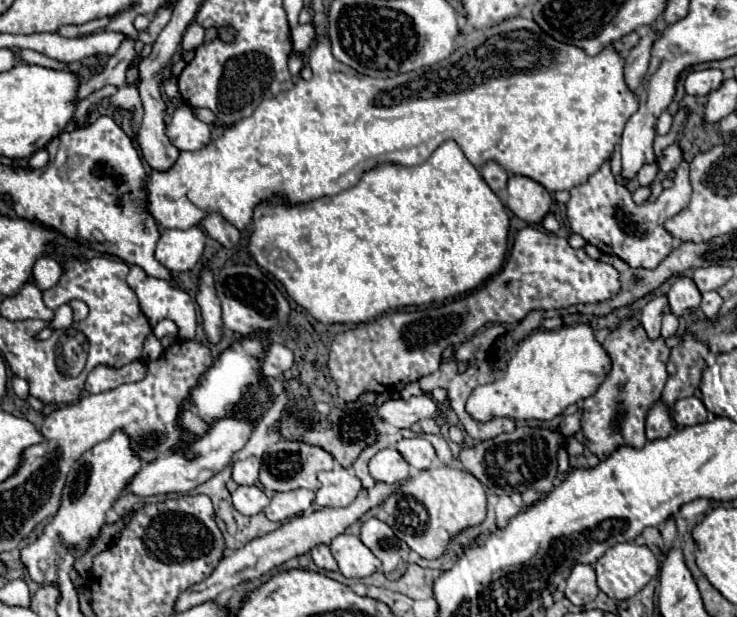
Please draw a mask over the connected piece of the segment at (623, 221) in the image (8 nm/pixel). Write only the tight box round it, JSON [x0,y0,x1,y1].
[566,161,692,269]

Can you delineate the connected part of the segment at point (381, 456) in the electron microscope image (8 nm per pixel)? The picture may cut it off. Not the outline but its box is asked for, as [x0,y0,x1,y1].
[370,447,410,483]

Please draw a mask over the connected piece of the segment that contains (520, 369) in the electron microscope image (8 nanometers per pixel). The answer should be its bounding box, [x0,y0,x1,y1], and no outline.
[466,323,612,421]

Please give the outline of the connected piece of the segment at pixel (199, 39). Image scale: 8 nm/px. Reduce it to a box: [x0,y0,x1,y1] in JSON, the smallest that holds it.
[182,23,204,51]

